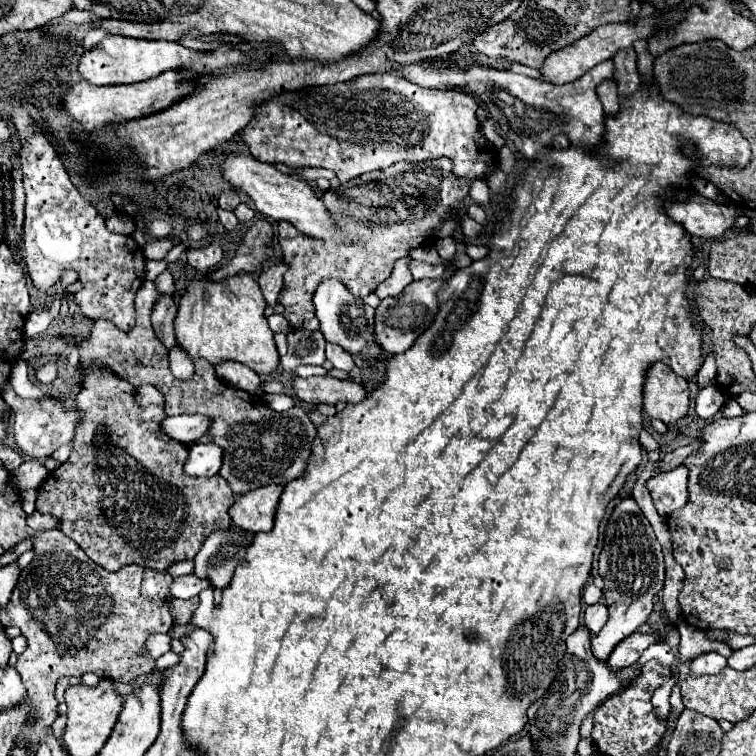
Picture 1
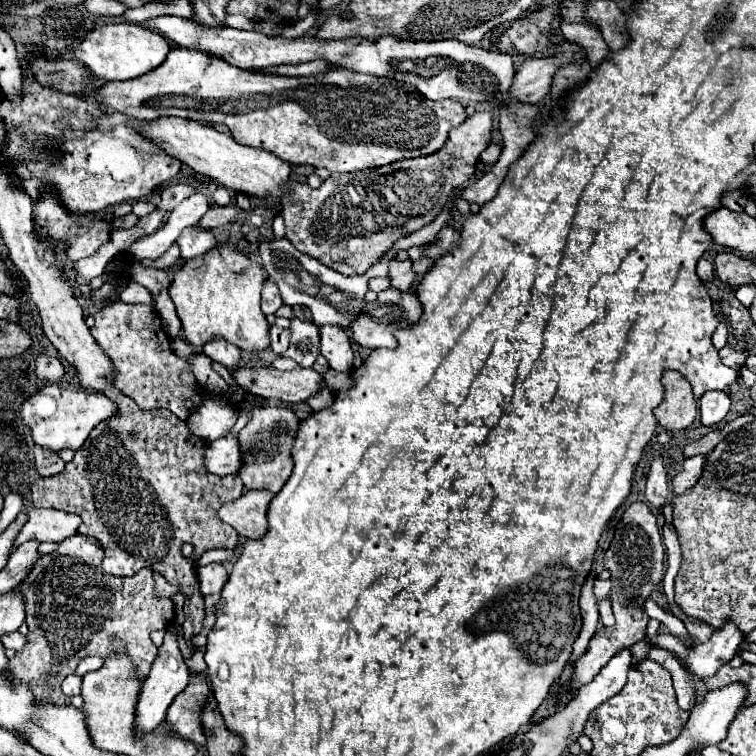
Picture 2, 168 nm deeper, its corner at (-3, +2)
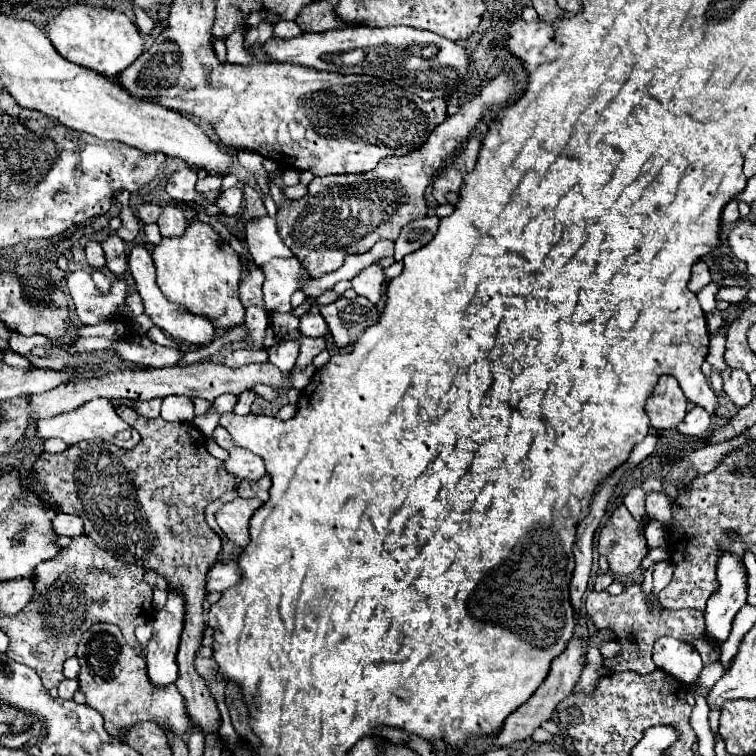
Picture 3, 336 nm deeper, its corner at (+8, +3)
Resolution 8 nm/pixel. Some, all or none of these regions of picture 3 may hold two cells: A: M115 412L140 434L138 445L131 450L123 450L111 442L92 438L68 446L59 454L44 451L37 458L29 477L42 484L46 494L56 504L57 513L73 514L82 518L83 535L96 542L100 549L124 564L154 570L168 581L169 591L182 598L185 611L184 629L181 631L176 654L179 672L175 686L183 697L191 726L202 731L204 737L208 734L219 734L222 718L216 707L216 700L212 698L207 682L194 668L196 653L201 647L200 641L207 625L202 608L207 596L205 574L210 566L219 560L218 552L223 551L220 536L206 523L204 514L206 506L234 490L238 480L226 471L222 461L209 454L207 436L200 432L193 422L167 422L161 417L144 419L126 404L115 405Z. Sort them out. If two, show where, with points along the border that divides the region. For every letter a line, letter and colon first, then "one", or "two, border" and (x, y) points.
A: one

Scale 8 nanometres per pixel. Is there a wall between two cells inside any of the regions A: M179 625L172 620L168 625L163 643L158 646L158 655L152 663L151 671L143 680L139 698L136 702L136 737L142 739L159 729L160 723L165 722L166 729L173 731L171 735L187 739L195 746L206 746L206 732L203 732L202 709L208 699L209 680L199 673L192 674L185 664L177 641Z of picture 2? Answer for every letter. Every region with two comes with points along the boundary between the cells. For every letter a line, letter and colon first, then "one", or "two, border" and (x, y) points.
A: two, border (191, 673), (187, 684), (174, 697), (167, 708), (165, 721)

